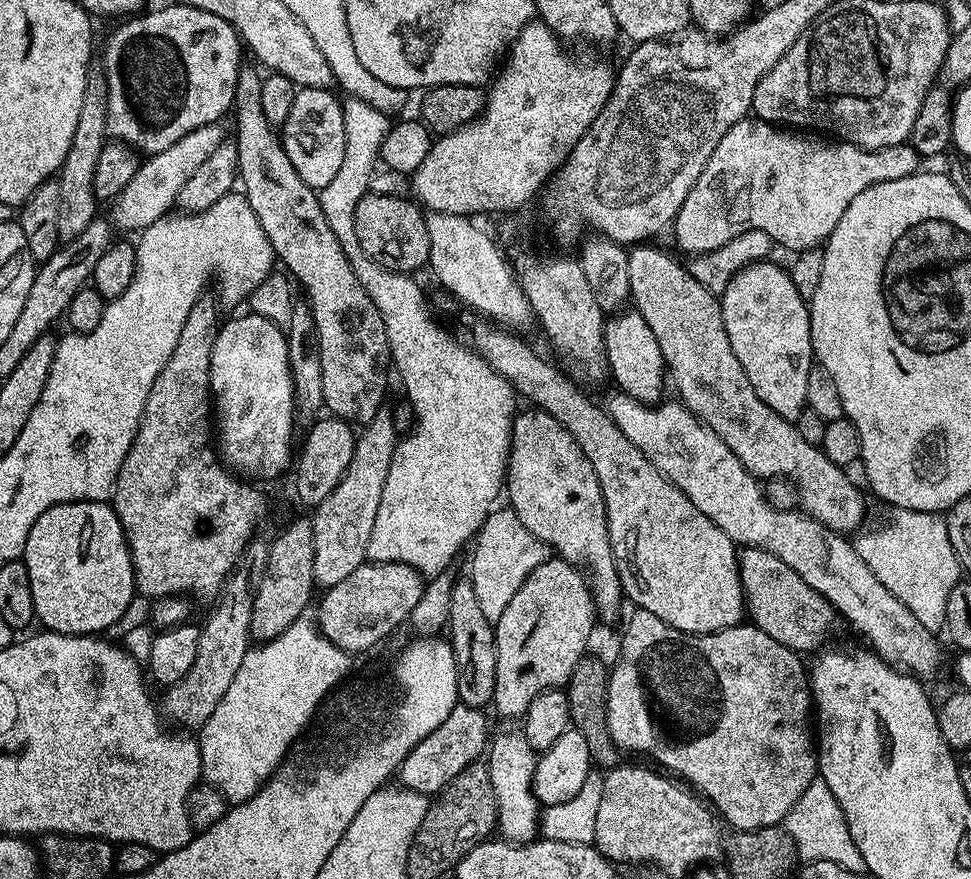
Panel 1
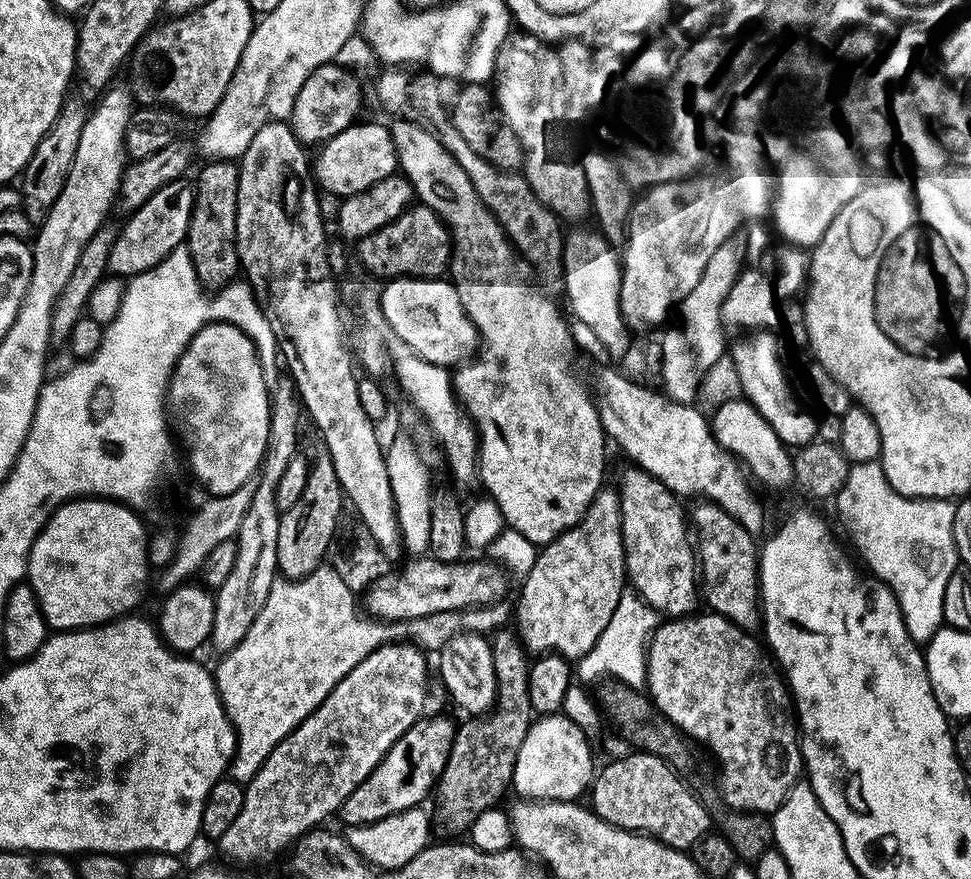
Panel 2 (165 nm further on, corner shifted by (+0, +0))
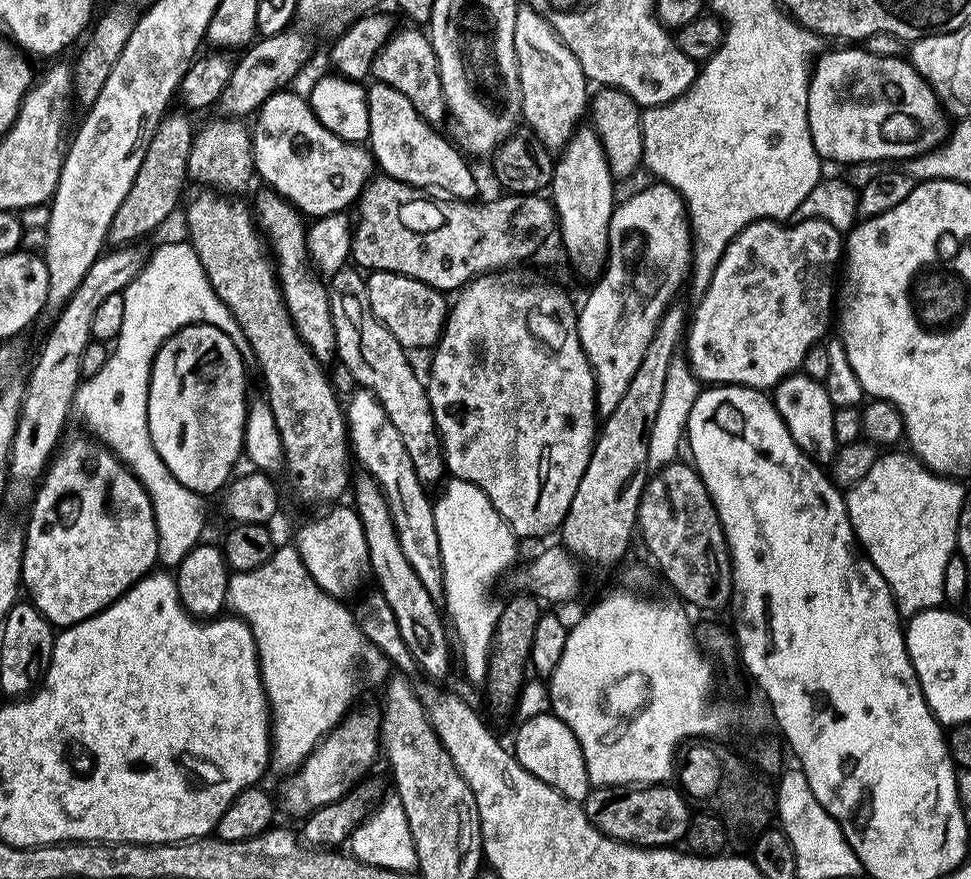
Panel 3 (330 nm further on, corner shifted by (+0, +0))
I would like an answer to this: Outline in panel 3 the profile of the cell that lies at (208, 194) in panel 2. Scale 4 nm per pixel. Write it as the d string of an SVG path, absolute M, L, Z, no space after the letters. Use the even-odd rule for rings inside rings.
M219 118L195 129L188 159L188 180L204 184L205 189L221 194L240 194L254 180L252 167L252 134L240 118Z

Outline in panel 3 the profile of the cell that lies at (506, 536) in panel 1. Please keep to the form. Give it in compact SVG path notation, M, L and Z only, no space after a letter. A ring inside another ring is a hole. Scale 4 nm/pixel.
M284 544L279 545L275 552L267 562L256 571L235 572L231 573L227 582L227 607L241 619L245 620L250 626L250 630L254 634L254 642L256 643L256 653L260 659L260 680L264 683L264 693L268 699L270 709L270 759L266 769L267 775L284 776L296 772L296 770L306 762L309 751L316 747L321 740L329 733L330 723L328 724L328 716L336 716L340 718L349 711L348 699L352 696L352 691L356 688L356 671L360 668L360 659L363 658L372 669L369 670L368 676L372 680L380 680L379 682L387 681L390 675L390 661L382 655L377 648L369 643L366 643L362 630L356 625L353 611L341 599L329 595L325 592L316 581L311 578L311 575L295 545Z

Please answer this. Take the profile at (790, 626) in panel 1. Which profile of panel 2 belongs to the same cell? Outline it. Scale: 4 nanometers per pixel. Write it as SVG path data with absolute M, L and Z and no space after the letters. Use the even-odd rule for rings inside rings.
M711 502L697 503L697 508L690 512L690 524L694 529L694 551L698 561L698 588L702 600L709 604L711 611L724 616L731 624L737 624L744 631L752 632L761 623L758 603L758 544L753 533L746 531L726 510Z

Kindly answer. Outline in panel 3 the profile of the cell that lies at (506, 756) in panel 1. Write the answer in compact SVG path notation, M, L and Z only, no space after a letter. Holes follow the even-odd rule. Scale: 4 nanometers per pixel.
M357 390L347 397L346 419L351 451L354 453L355 459L356 456L360 459L360 464L364 467L363 471L380 485L380 489L388 500L388 509L396 527L398 542L402 546L402 554L406 554L406 562L410 562L410 566L414 566L414 574L418 574L418 578L422 578L422 586L426 586L426 590L430 590L432 596L443 597L444 567L442 566L442 550L438 546L438 526L434 522L434 500L431 495L428 497L429 489L418 478L418 474L414 470L414 462L410 458L409 452L406 451L406 445L402 442L394 422L390 422L386 410L382 410L374 393L363 390Z

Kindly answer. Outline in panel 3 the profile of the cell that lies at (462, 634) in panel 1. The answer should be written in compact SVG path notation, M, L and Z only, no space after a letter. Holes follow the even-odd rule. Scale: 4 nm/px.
M345 266L330 277L327 285L336 331L336 356L353 374L357 385L363 391L373 392L378 398L382 410L386 410L390 422L394 422L406 445L420 481L425 486L439 485L446 476L444 449L440 447L440 431L434 422L425 381L416 377L416 372L408 361L409 353L400 345L398 338L394 338L394 334L382 326L374 310L370 310L368 281L359 274L361 275L355 267Z

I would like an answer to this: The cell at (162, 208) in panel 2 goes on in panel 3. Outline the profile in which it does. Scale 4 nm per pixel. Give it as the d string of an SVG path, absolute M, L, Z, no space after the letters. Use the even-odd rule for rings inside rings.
M124 246L119 250L108 250L100 255L86 270L86 278L74 290L74 294L65 303L64 307L55 313L56 321L52 324L52 329L48 332L48 337L44 340L44 345L40 348L40 353L36 356L36 365L32 368L28 380L24 384L24 400L20 404L20 418L16 423L16 433L12 439L12 455L8 462L8 483L3 489L4 496L12 504L20 504L23 500L29 501L38 487L38 481L43 477L58 445L61 443L60 435L64 432L64 423L68 420L68 412L73 411L76 402L76 391L80 388L82 377L82 350L93 343L90 322L94 310L98 310L98 305L102 303L102 298L110 298L110 294L115 292L123 293L128 283L138 275L140 269L146 263L145 253L140 253L136 246Z

